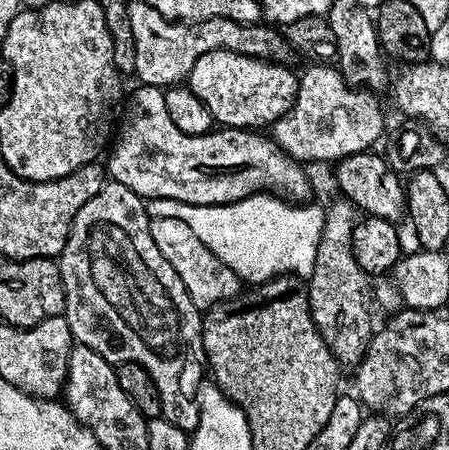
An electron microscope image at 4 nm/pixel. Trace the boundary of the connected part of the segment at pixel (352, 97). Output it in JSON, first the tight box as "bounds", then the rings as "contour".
{"bounds":[272,64,382,164],"contour":[[[310,64],[307,67],[306,71],[301,71],[298,79],[298,95],[294,106],[273,124],[272,140],[299,164],[307,164],[306,162],[334,164],[339,158],[369,151],[373,147],[370,145],[382,134],[382,110],[374,99],[377,97],[365,88],[351,86],[333,65]]]}

